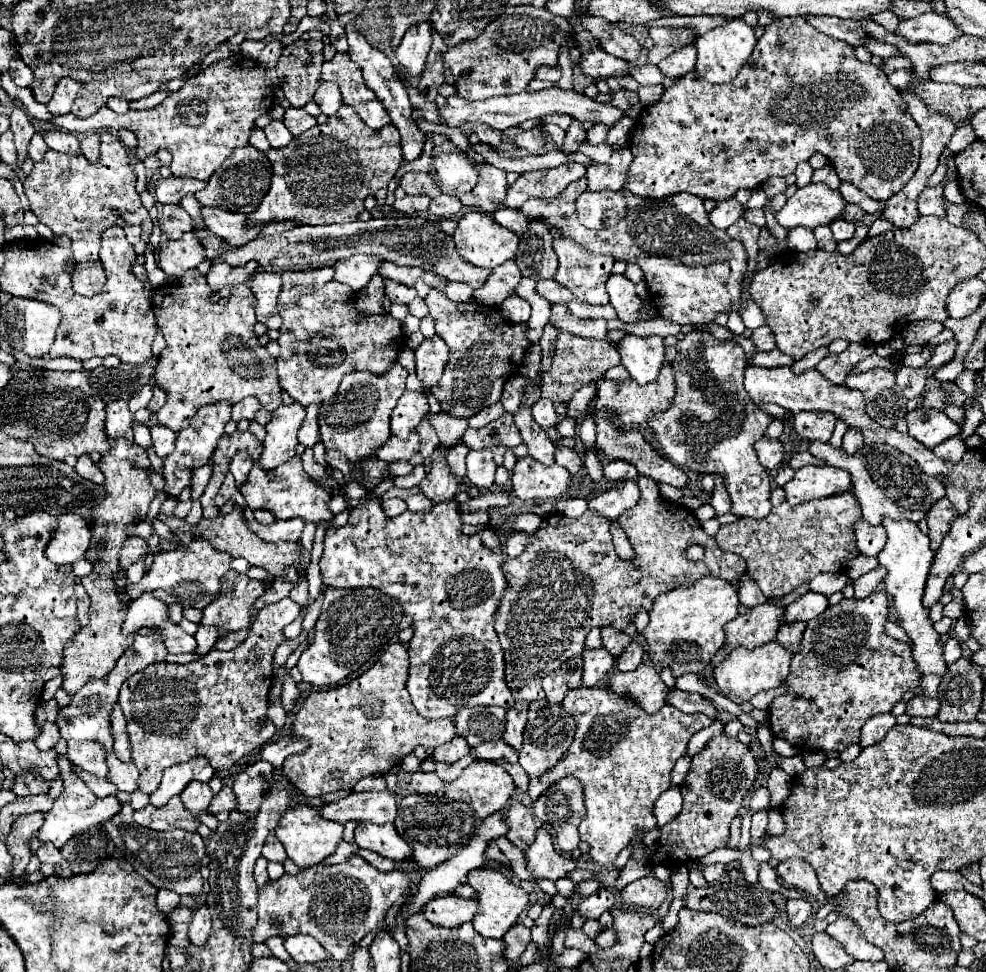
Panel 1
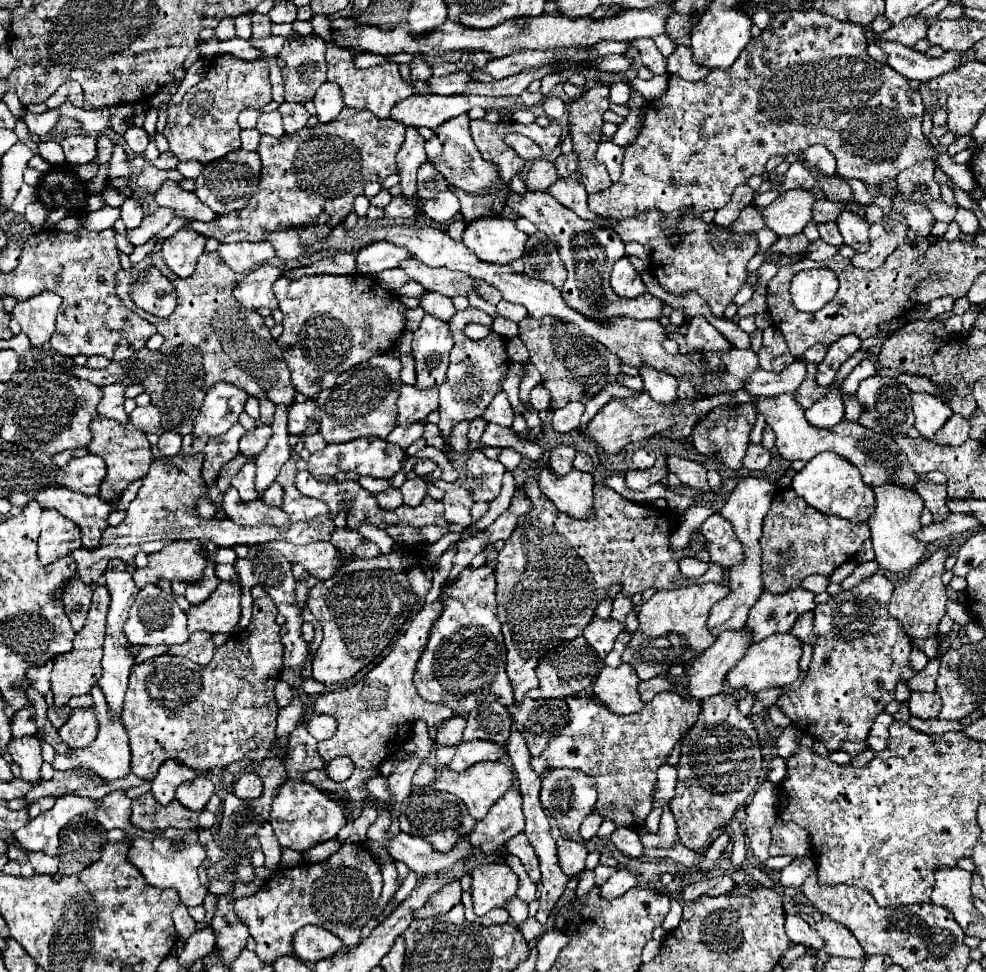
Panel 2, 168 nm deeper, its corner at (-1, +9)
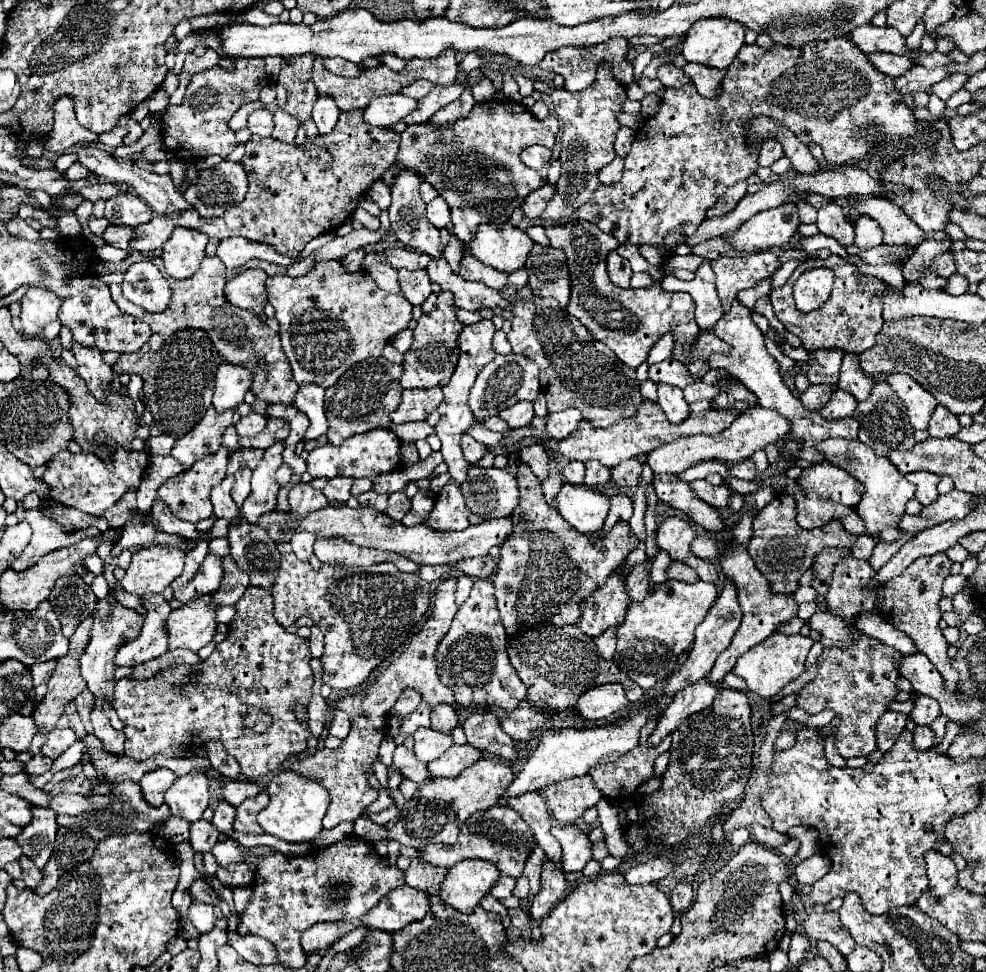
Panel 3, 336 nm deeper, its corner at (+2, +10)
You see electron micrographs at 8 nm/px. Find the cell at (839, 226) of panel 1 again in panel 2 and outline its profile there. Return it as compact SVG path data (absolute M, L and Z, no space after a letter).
M844 210L844 214L840 214L836 224L838 224L838 228L844 236L844 242L848 246L852 246L856 252L868 252L868 248L870 248L870 234L868 234L870 224L862 216L858 216L856 212Z

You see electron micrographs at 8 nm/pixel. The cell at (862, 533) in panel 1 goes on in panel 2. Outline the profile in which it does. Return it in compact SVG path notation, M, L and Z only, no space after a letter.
M822 452L814 456L800 472L796 472L796 476L792 478L792 490L816 510L824 510L824 514L836 514L846 520L868 522L868 518L874 512L872 488L864 486L862 476L856 470L856 466L850 466L848 460L832 452Z

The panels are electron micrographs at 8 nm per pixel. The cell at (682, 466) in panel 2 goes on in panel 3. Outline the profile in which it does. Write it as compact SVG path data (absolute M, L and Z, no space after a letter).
M697 479L689 483L699 499L713 507L725 507L729 499L729 489L725 485L711 485L707 479Z

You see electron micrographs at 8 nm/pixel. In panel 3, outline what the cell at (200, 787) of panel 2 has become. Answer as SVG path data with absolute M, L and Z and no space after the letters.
M187 773L177 777L165 793L165 803L175 817L197 821L209 805L209 781L205 773Z

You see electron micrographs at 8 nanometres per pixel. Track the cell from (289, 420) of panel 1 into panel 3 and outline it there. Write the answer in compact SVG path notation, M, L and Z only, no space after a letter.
M277 441L271 447L267 447L265 455L259 461L259 465L253 469L251 493L245 499L243 507L241 507L241 515L249 523L257 523L259 515L263 515L267 511L273 511L277 507L279 485L275 481L275 471L283 463L281 451L283 451L283 443L281 441Z

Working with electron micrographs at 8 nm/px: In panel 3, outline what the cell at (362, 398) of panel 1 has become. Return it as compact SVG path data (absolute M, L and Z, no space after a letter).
M383 357L359 361L349 367L335 385L331 385L325 393L325 415L329 421L327 439L331 445L341 445L351 435L367 433L371 429L387 429L391 425L389 413L397 409L401 403L401 385L399 379L403 375L403 367L389 363Z

